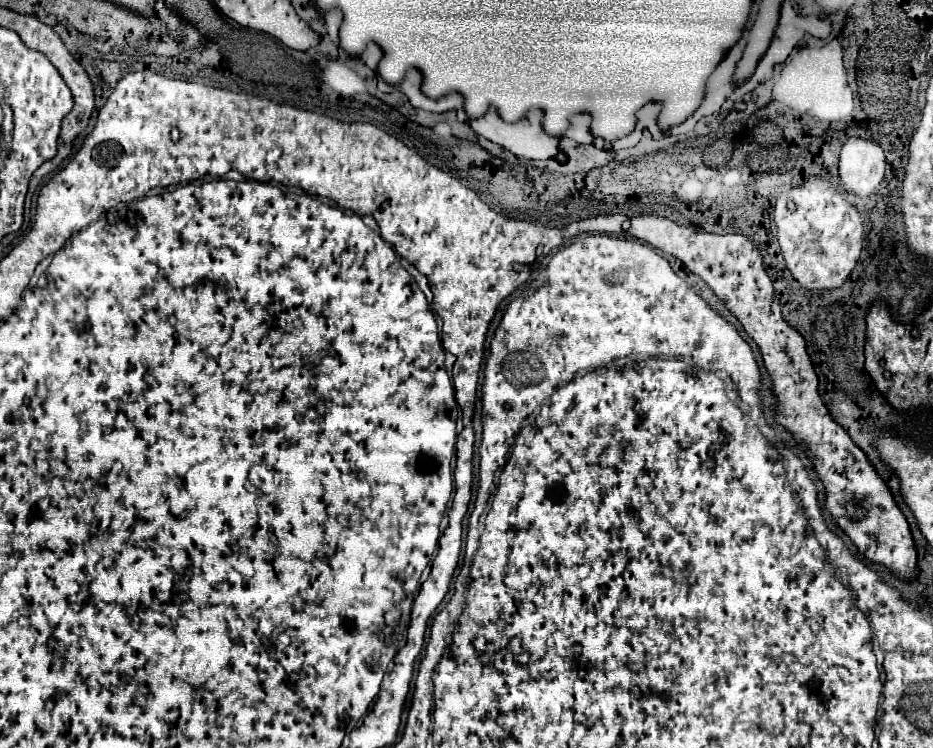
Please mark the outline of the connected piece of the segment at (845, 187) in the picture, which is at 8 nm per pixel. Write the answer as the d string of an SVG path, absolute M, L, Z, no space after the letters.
M850 137L840 153L840 189L858 197L874 193L884 179L884 155L884 149L876 141Z

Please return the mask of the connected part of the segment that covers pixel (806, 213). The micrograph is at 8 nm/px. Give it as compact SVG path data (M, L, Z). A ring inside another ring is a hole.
M810 177L804 181L802 187L790 189L788 193L780 195L774 207L774 223L778 229L778 243L786 261L786 267L790 269L792 277L804 287L804 289L836 289L840 287L848 275L852 273L860 251L862 251L862 215L856 211L854 205L850 205L840 193L840 189L832 189L830 181L822 177Z

